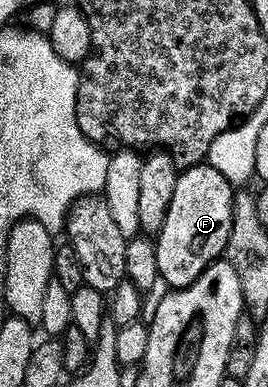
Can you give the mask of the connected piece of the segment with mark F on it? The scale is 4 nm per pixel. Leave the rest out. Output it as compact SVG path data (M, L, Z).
M199 164L197 166L187 166L181 171L176 180L176 184L172 188L172 202L168 204L168 216L164 216L164 224L160 228L160 232L156 236L154 242L156 268L158 269L158 277L164 283L167 282L167 287L179 290L188 284L192 284L205 270L208 269L214 262L219 261L226 253L226 245L228 244L228 232L232 228L232 208L234 207L235 187L224 176L220 176L220 172L216 172L216 168L212 168L208 164Z

